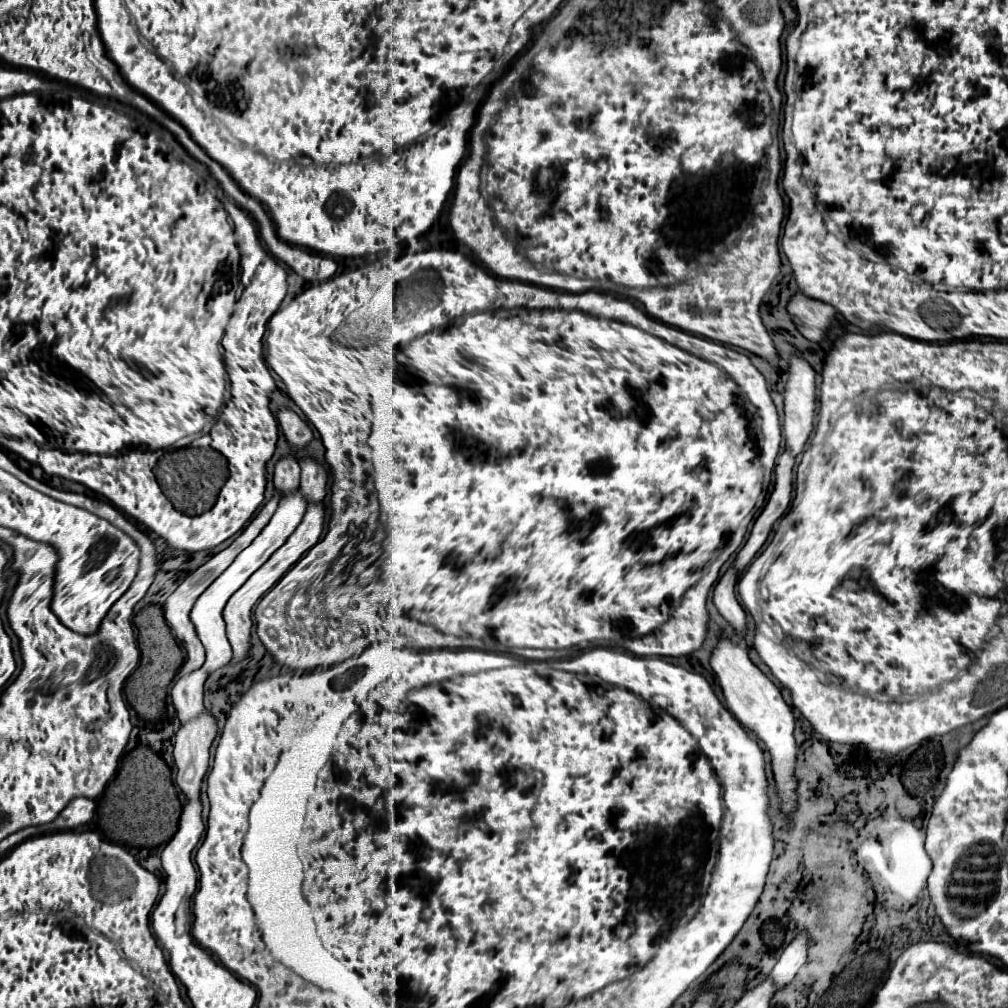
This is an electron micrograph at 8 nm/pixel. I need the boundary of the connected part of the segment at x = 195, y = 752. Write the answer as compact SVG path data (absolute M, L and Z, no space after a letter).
M205 709L201 715L197 715L191 723L183 725L177 735L175 735L175 765L177 765L177 777L175 777L175 783L179 785L179 789L183 791L183 795L187 797L199 797L199 789L201 789L201 781L209 769L209 751L211 751L211 745L217 737L217 719L215 715Z

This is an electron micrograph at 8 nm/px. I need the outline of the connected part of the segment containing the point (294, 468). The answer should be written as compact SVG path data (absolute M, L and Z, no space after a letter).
M285 455L283 459L279 459L279 463L275 465L275 489L285 495L293 489L299 487L299 463L293 455Z

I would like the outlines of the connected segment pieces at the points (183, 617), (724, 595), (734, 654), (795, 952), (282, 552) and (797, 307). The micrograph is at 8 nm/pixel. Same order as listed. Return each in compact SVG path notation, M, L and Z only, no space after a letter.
M275 491L275 495L273 495L273 499L269 499L263 507L261 507L261 511L253 517L253 521L247 525L247 529L243 531L243 535L239 535L227 549L223 549L221 553L217 553L217 555L213 555L205 565L201 565L197 571L193 571L193 573L189 573L185 579L183 579L183 583L167 597L167 601L165 601L165 619L167 619L167 623L169 623L169 627L173 629L173 635L177 637L177 643L187 651L187 659L185 659L185 663L183 663L183 667L181 667L181 671L179 671L179 675L177 677L181 677L181 675L185 675L185 673L189 673L189 671L195 671L197 667L201 667L203 663L205 663L205 647L203 647L203 643L199 641L199 637L197 637L197 631L195 631L195 625L191 623L191 607L195 605L195 599L199 599L199 595L235 561L235 557L247 547L247 545L251 545L253 543L253 539L261 533L261 529L265 527L265 523L273 517L273 513L275 513L275 509L277 509L277 503L279 503L279 499L281 499L281 495Z
M727 569L727 573L719 579L715 591L713 591L713 603L719 609L719 613L737 629L743 631L745 629L745 613L741 609L741 605L735 599L735 585L737 585L739 575L731 575L731 569Z
M719 635L719 641L711 653L709 659L717 681L723 689L725 695L725 703L729 707L729 711L739 719L739 723L757 733L757 737L765 743L767 751L771 753L773 759L773 779L777 781L779 787L779 797L781 797L781 805L779 809L783 813L793 813L795 805L797 805L797 793L795 793L795 777L793 777L793 767L795 767L795 753L797 753L797 745L795 745L795 737L793 737L793 729L795 729L795 717L791 707L785 703L779 687L773 685L773 681L749 659L747 649L739 647L733 639L729 639L727 635Z
M799 931L797 937L787 945L787 949L783 951L781 959L777 961L777 965L773 967L771 971L771 977L775 979L777 987L781 985L787 985L795 973L799 971L799 967L805 963L807 959L807 949L809 949L809 943L811 943L811 937L807 931Z
M309 503L307 505L307 511L303 515L303 521L299 523L299 527L293 531L293 535L271 555L271 559L261 565L251 577L249 581L229 599L225 611L223 611L223 617L225 617L225 623L227 623L227 637L229 637L229 643L233 647L233 659L243 659L249 651L249 633L251 633L251 611L255 607L255 603L303 557L303 553L307 553L321 537L323 533L323 523L325 523L325 505L323 503Z
M795 293L787 305L787 311L803 337L819 343L835 317L835 309L823 301L815 301L803 293Z

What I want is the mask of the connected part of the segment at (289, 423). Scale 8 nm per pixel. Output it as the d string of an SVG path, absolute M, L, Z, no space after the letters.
M281 407L277 411L277 421L279 421L279 425L281 425L281 429L283 429L283 433L285 433L291 447L303 449L311 441L311 437L313 437L311 427L293 409Z

